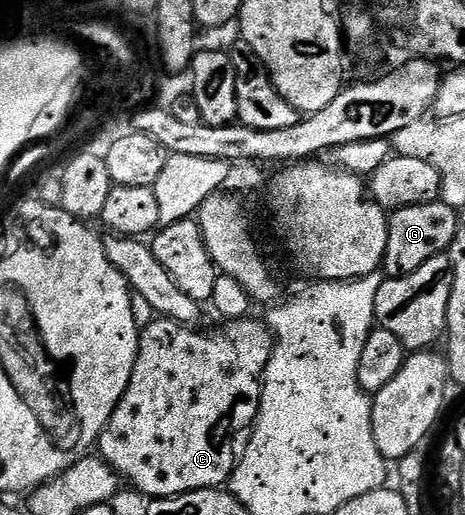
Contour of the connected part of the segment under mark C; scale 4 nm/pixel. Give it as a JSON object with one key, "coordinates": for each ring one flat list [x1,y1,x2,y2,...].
{"coordinates":[[154,319,152,323,141,329,141,346,135,359,135,367,131,371,131,383,122,395,121,402,115,407,107,427,101,432,99,442,99,456,106,461,118,478,130,481,141,493,146,493,146,498,178,497,180,493,194,493,197,489,215,489,224,486,239,460,239,445,237,437,244,438,252,430,257,412,261,406,261,386,265,375,265,368,273,354,275,340,268,324,264,320,242,319,239,321,225,321,218,333,196,333,196,328,182,325,180,321,168,319]]}

